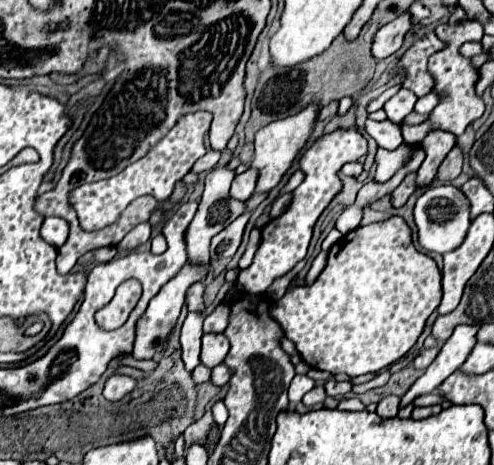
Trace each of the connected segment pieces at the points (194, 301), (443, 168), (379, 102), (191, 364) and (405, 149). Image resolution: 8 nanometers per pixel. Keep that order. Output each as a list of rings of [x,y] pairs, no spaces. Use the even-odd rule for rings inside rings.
[[[195,282],[189,290],[187,290],[187,308],[189,310],[201,310],[203,312],[203,290],[205,290],[205,284],[203,282]]]
[[[456,145],[441,163],[438,169],[437,179],[450,181],[457,178],[462,172],[463,161],[463,153]]]
[[[397,84],[397,86],[391,86],[391,88],[387,88],[379,98],[373,100],[369,106],[367,106],[367,112],[375,112],[375,110],[379,110],[379,108],[383,108],[383,104],[395,94],[395,92],[399,92],[401,90],[401,84]]]
[[[189,312],[183,328],[181,328],[181,348],[183,348],[183,362],[185,368],[191,372],[199,364],[199,350],[201,350],[201,336],[203,336],[203,320],[201,312]]]
[[[403,142],[399,148],[395,150],[385,150],[379,148],[377,150],[377,172],[375,172],[375,180],[377,182],[385,182],[389,180],[401,166],[405,166],[405,162],[409,162],[409,158],[413,156],[415,146]]]

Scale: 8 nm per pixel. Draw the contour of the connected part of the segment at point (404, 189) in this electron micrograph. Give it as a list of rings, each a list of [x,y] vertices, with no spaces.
[[[409,174],[395,190],[393,190],[393,206],[403,206],[407,202],[407,198],[415,192],[415,174]]]

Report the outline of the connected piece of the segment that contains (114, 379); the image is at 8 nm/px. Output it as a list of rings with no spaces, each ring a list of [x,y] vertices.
[[[113,374],[107,378],[105,388],[103,388],[103,396],[111,402],[121,400],[125,394],[129,394],[133,388],[137,386],[137,380],[131,376],[121,376],[121,374]]]

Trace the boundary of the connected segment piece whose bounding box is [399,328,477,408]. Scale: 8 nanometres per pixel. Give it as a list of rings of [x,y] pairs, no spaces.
[[[457,328],[453,336],[441,346],[435,362],[425,370],[425,374],[403,394],[401,408],[413,404],[417,396],[429,394],[435,388],[439,388],[469,356],[469,352],[475,346],[475,334],[477,328]]]

